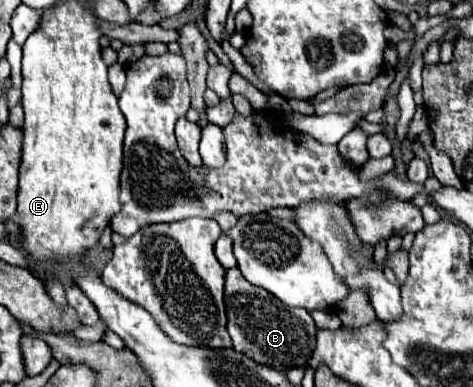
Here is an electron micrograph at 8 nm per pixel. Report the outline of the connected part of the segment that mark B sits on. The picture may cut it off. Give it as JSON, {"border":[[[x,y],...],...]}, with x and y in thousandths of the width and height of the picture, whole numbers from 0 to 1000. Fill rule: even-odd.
{"border":[[[503,693],[478,703],[478,801],[482,858],[495,884],[495,904],[520,915],[545,941],[579,946],[588,956],[613,956],[622,946],[647,946],[664,910],[668,837],[643,796],[613,796],[579,770],[558,744],[541,744],[512,718]]]}

